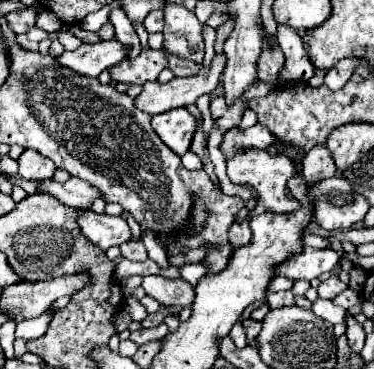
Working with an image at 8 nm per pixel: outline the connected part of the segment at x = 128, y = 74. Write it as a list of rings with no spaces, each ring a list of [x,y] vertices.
[[[141,51],[137,59],[127,59],[115,67],[111,67],[111,79],[119,83],[137,83],[143,85],[147,81],[155,81],[159,73],[167,67],[167,57],[163,51]]]

